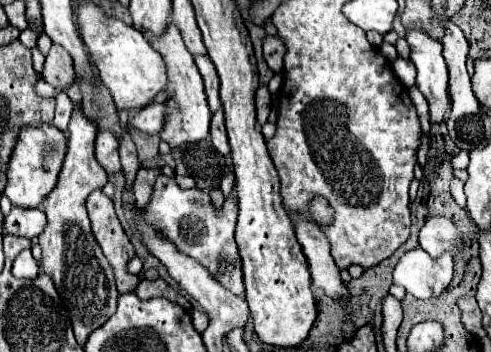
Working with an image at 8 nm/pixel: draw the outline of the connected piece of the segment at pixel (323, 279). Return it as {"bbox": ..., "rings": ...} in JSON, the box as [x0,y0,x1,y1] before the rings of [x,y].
{"bbox":[294,219,346,299],"rings":[[[298,219],[294,223],[294,227],[296,227],[298,243],[302,245],[302,251],[310,265],[312,283],[316,287],[324,289],[324,293],[328,297],[338,299],[338,297],[346,295],[346,287],[340,279],[340,269],[336,267],[336,263],[330,255],[330,245],[328,245],[328,239],[324,237],[322,229],[304,219]]]}

